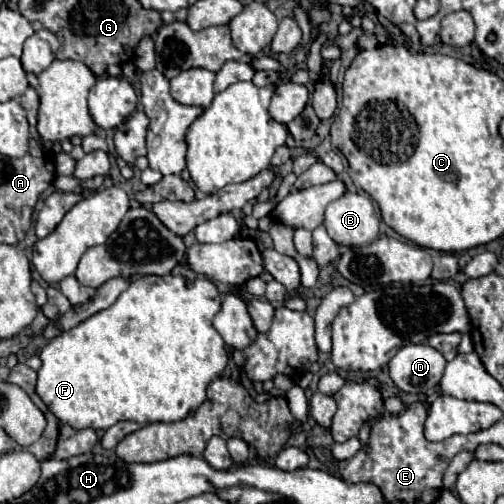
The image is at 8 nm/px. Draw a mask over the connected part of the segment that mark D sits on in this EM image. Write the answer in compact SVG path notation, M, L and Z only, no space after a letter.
M403 345L389 361L393 383L405 393L425 393L435 387L445 371L445 357L429 345Z

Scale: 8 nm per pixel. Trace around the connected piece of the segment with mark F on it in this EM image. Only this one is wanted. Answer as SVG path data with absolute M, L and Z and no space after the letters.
M175 275L175 277L141 277L131 281L131 285L117 297L117 301L95 313L93 317L85 319L83 323L79 323L77 327L61 333L59 337L51 339L43 351L41 351L41 369L39 369L39 379L37 379L37 395L43 399L43 403L53 411L53 415L61 421L61 423L69 423L73 429L107 429L111 425L115 425L117 421L137 421L137 423L155 423L155 421L163 421L163 423L171 423L171 421L179 421L183 417L187 417L189 413L193 413L203 401L205 401L205 391L207 385L219 377L223 373L223 369L227 367L227 351L225 351L225 343L221 339L221 335L213 329L213 317L221 311L221 295L219 289L213 285L213 281L209 281L207 277L199 277L193 279L189 283L185 283L185 277Z

